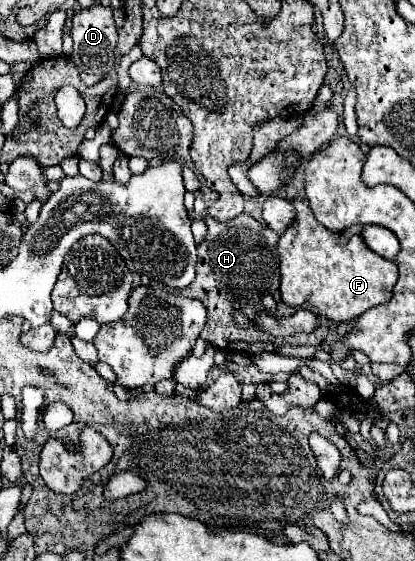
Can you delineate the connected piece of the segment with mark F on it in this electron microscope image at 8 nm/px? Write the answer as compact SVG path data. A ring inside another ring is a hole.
M301 198L293 200L295 206L295 222L281 234L277 252L279 252L279 272L281 272L281 300L289 306L311 306L317 314L327 316L333 322L349 322L363 312L367 312L373 306L385 304L391 298L393 286L397 282L397 264L391 260L381 258L379 254L373 254L373 250L365 248L365 240L359 234L353 234L347 244L341 244L341 232L331 232L325 230L309 210L309 204Z

